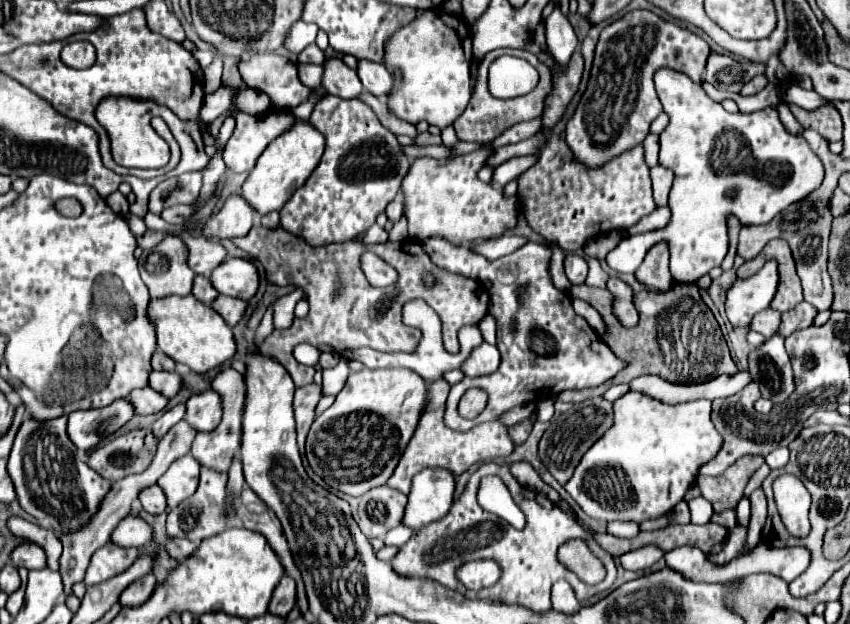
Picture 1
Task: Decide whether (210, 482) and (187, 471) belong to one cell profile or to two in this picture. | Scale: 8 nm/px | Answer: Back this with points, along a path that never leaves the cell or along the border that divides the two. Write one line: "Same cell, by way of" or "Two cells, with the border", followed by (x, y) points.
Two cells, with the border (168, 510), (174, 509), (178, 504), (181, 504), (195, 494), (195, 491), (198, 489), (200, 468), (202, 466)

